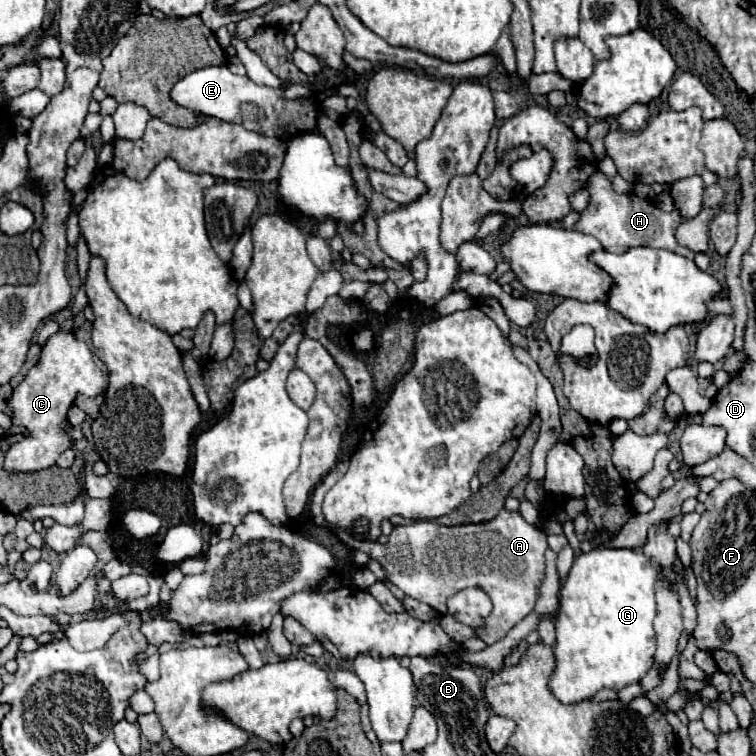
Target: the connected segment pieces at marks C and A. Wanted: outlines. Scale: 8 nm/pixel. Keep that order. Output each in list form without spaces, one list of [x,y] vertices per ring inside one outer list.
[[[55,333],[43,345],[39,363],[27,373],[23,383],[13,391],[11,405],[13,405],[13,425],[23,425],[31,431],[31,437],[15,443],[7,457],[5,469],[7,471],[37,471],[51,467],[57,457],[71,447],[71,437],[61,431],[61,423],[67,421],[67,411],[73,405],[77,393],[87,397],[97,397],[105,391],[105,377],[103,371],[95,365],[89,347],[75,339],[73,333]]]
[[[501,509],[495,519],[475,525],[445,527],[433,521],[415,521],[411,525],[393,527],[389,543],[385,545],[361,541],[349,533],[337,533],[337,537],[345,545],[365,551],[371,559],[379,561],[387,579],[395,587],[405,595],[431,605],[441,615],[445,615],[445,601],[453,593],[467,587],[485,589],[493,601],[493,611],[485,619],[485,627],[477,629],[477,635],[487,645],[503,639],[511,627],[533,611],[539,585],[545,577],[545,531],[531,527],[519,513],[511,513],[507,509]]]

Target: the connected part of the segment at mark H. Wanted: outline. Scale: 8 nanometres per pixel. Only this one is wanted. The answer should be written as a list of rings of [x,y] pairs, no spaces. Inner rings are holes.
[[[595,171],[593,177],[589,177],[585,189],[589,191],[591,199],[589,199],[585,211],[581,211],[581,217],[573,225],[573,229],[597,237],[605,251],[623,253],[635,245],[645,245],[645,247],[653,247],[653,249],[669,249],[669,251],[679,253],[689,259],[695,257],[693,251],[681,247],[675,241],[675,229],[681,221],[681,215],[677,213],[677,209],[671,213],[665,213],[659,207],[655,207],[651,201],[641,199],[635,193],[619,195],[613,191],[611,181],[601,171]]]

